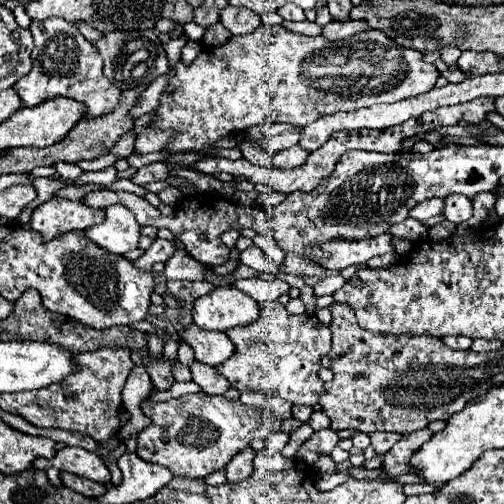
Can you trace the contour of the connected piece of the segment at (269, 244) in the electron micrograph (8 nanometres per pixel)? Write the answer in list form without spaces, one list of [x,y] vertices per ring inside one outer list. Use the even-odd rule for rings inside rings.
[[[254,236],[254,244],[258,244],[260,248],[264,248],[264,254],[266,258],[274,264],[274,266],[280,266],[284,262],[284,252],[276,246],[276,242],[272,238],[262,238],[262,236]]]

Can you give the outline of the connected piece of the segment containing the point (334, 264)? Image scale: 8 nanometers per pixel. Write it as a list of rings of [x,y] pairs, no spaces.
[[[380,234],[376,238],[366,238],[358,242],[332,240],[328,244],[322,244],[322,250],[330,252],[330,258],[320,262],[320,266],[328,270],[344,270],[346,266],[352,266],[352,264],[366,264],[374,256],[396,252],[392,244],[392,236],[388,234]]]

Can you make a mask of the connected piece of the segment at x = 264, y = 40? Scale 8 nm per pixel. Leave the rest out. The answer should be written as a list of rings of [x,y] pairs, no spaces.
[[[260,26],[250,34],[232,36],[222,46],[206,48],[198,58],[188,66],[182,60],[170,66],[170,80],[164,92],[160,94],[160,104],[152,112],[152,122],[146,126],[174,132],[168,142],[168,154],[198,150],[208,152],[220,138],[230,132],[246,131],[246,128],[258,124],[290,122],[294,126],[306,126],[324,114],[360,110],[372,104],[392,104],[404,98],[424,94],[434,88],[440,72],[434,64],[426,64],[422,54],[410,48],[396,46],[380,30],[364,30],[348,40],[328,42],[322,36],[302,36],[294,34],[282,26]]]

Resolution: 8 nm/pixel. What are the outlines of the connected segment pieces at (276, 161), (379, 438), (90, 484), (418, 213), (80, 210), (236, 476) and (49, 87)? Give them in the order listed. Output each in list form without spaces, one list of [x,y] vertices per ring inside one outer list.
[[[292,146],[288,150],[282,150],[272,156],[272,166],[274,168],[300,168],[304,160],[308,158],[308,152],[304,152],[300,146]]]
[[[374,432],[370,434],[370,440],[372,440],[372,446],[378,454],[386,454],[402,436],[400,434],[394,434],[394,432]]]
[[[62,472],[60,478],[62,478],[62,484],[64,484],[64,486],[72,488],[72,490],[78,492],[78,494],[90,496],[90,498],[98,498],[98,496],[102,496],[102,494],[106,492],[104,484],[94,482],[94,480],[88,480],[88,478],[82,478],[82,476],[74,476],[74,474],[70,474],[70,472]]]
[[[432,198],[432,200],[420,202],[416,208],[412,208],[410,216],[418,218],[418,220],[428,220],[428,218],[438,216],[442,212],[444,212],[444,198]]]
[[[52,198],[34,208],[30,226],[40,232],[46,242],[74,230],[86,230],[104,220],[104,210],[94,210],[84,202]]]
[[[244,448],[240,454],[236,454],[228,466],[226,466],[226,478],[228,478],[228,484],[238,484],[238,482],[244,482],[246,478],[250,478],[252,474],[252,460],[254,460],[254,450],[252,448]]]
[[[48,18],[48,20],[42,20],[42,22],[32,22],[30,32],[32,32],[32,38],[34,38],[32,70],[20,82],[14,84],[14,90],[22,98],[24,106],[38,106],[40,102],[46,102],[50,98],[66,96],[66,98],[72,98],[76,102],[82,102],[88,108],[86,116],[84,116],[88,120],[88,118],[100,118],[100,116],[112,112],[116,108],[116,104],[120,104],[122,92],[104,76],[100,52],[96,52],[96,48],[78,32],[78,28],[74,24],[66,22],[64,18]]]

